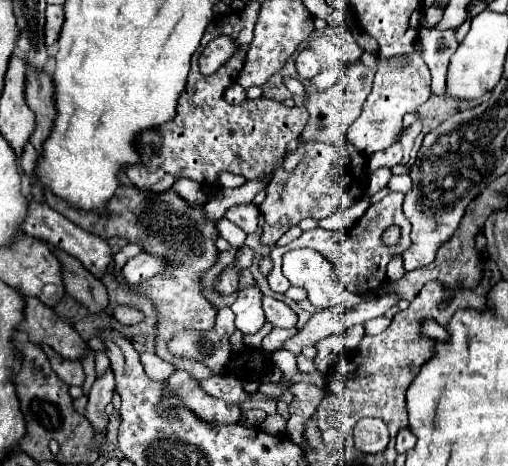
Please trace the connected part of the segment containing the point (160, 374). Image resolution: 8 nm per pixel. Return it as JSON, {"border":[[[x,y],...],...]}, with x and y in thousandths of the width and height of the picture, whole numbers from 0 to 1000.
{"border":[[[278,753],[274,762],[278,762],[278,779],[281,779],[281,788],[285,788],[289,805],[293,805],[297,813],[305,813],[305,818],[329,813],[329,809],[333,809],[333,805],[344,796],[337,779],[329,779],[329,775],[313,770],[305,758],[289,758],[289,753]]]}

